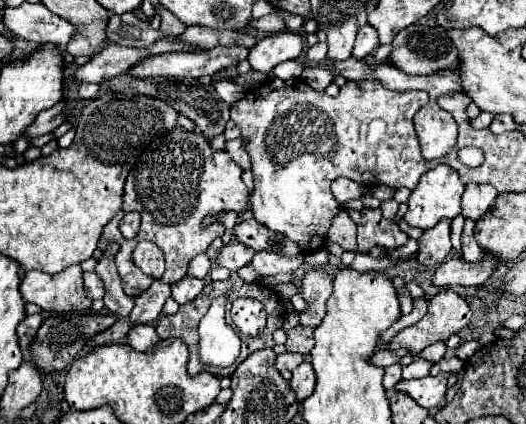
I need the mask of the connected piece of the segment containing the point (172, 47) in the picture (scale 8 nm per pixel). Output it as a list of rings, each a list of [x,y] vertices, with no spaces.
[[[158,41],[154,43],[154,47],[146,47],[146,49],[132,49],[132,47],[122,47],[122,45],[114,45],[108,43],[104,47],[102,53],[94,55],[88,63],[80,65],[74,71],[74,79],[78,83],[104,83],[116,75],[122,75],[126,71],[126,67],[132,67],[134,63],[140,63],[142,57],[148,57],[150,53],[170,53],[170,51],[184,51],[184,49],[192,49],[192,45],[186,45],[184,41]]]

